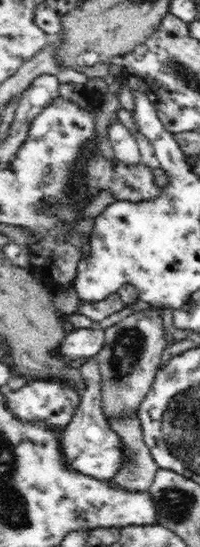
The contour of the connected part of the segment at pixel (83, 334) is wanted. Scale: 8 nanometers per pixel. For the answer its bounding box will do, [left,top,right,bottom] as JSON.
[59,326,104,361]

